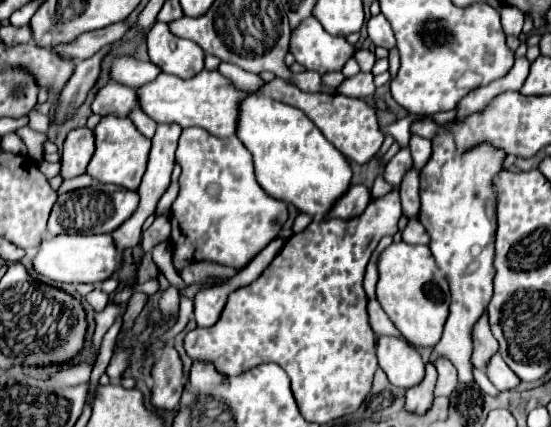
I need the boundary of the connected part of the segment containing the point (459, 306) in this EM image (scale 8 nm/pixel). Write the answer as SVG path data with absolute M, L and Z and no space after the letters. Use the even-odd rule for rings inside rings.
M438 134L432 140L432 158L422 168L420 176L420 214L418 220L426 228L430 236L430 250L436 258L436 266L448 278L450 284L450 316L442 334L442 340L436 344L432 360L438 356L448 358L456 366L458 381L461 384L472 382L472 326L484 314L490 298L492 298L492 260L494 260L494 234L496 234L496 196L492 192L492 178L502 170L504 152L492 148L490 144L480 144L464 154L456 150L454 138L450 134Z

